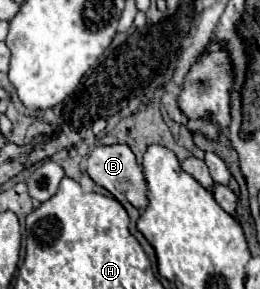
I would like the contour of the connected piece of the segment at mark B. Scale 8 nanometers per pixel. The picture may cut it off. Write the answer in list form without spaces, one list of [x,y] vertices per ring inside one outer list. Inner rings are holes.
[[[126,144],[94,148],[88,156],[88,176],[114,198],[124,198],[134,208],[146,208],[146,182]]]

